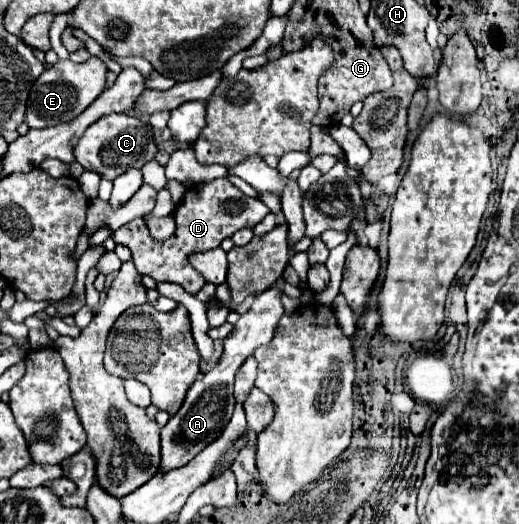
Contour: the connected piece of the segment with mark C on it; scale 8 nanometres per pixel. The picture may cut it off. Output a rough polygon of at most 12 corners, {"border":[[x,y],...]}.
{"border":[[128,114],[94,122],[76,160],[106,180],[142,168],[158,148]]}

